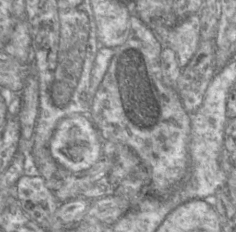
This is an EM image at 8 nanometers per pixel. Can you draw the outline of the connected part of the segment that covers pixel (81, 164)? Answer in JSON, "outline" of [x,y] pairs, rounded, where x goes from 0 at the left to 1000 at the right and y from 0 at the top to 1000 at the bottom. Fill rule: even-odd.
{"outline":[[[373,496],[267,509],[203,625],[220,681],[292,746],[369,733],[436,668],[436,603]]]}

